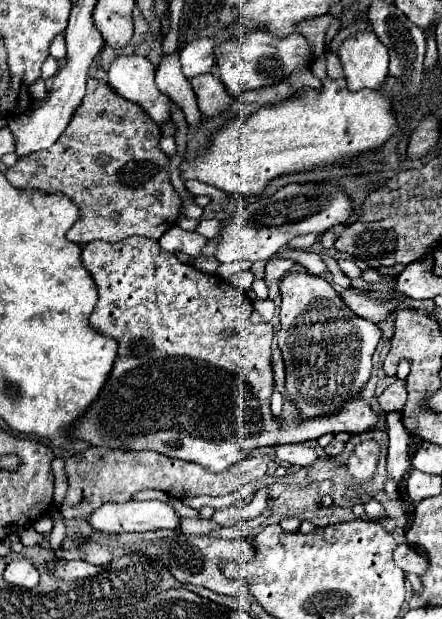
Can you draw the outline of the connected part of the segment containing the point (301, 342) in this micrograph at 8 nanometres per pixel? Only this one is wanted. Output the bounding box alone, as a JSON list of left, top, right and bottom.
[279,272,381,420]

